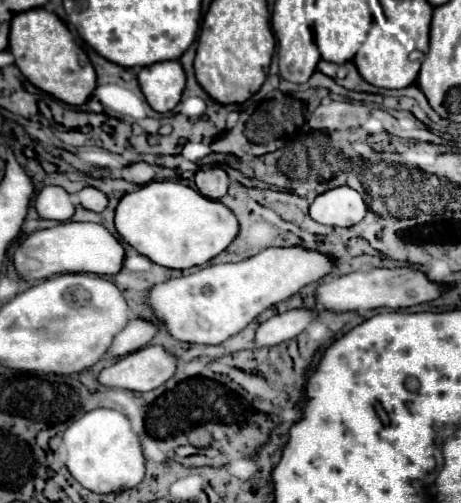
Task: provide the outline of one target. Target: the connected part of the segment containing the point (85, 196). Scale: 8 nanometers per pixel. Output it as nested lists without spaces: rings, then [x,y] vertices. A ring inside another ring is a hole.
[[[85,187],[77,193],[77,201],[89,209],[89,211],[95,211],[95,213],[101,213],[105,207],[107,207],[107,195],[101,193],[99,189],[95,187]]]

